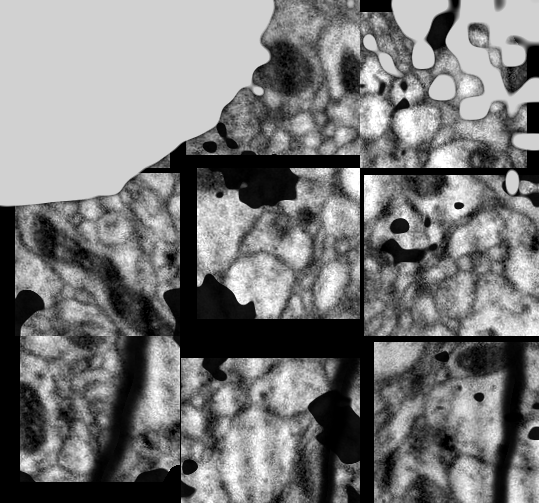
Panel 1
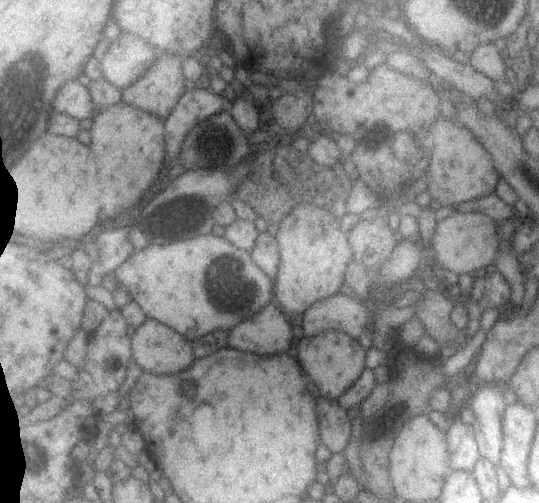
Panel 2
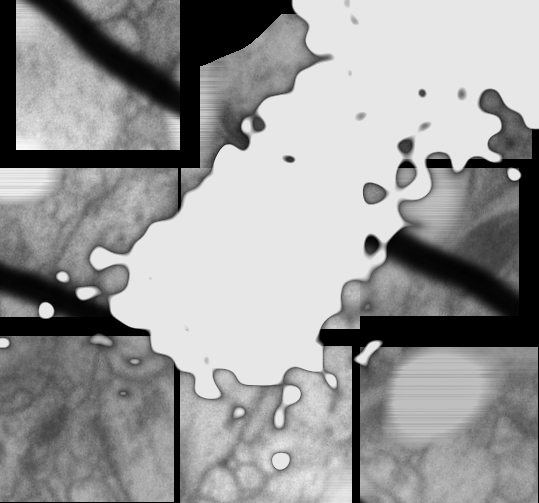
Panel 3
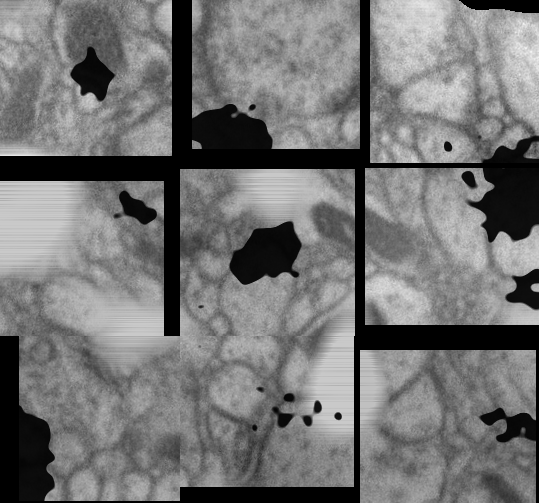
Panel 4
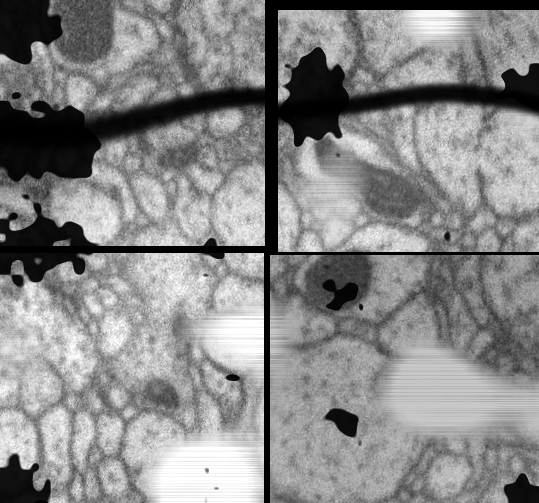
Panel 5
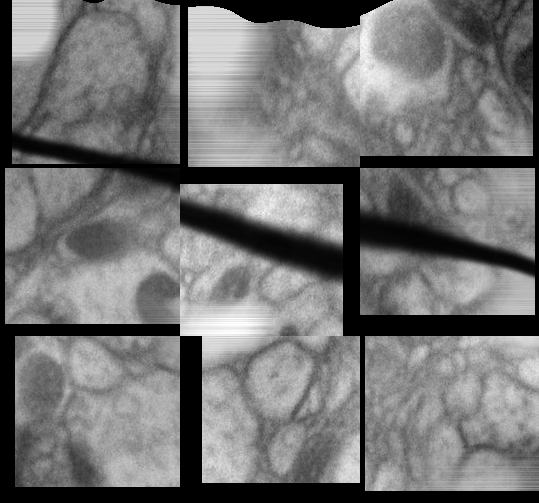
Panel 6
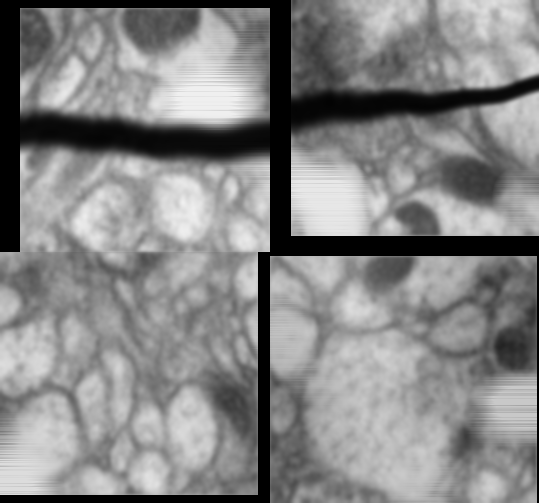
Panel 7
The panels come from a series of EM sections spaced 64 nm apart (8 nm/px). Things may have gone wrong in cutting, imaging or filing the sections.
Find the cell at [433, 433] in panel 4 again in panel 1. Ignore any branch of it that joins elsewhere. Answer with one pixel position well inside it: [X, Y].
[478, 484]

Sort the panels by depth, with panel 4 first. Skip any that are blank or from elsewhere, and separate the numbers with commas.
4, 5, 3, 2, 7, 6, 1

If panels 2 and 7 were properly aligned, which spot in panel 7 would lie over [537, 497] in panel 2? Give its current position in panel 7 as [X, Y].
[68, 472]

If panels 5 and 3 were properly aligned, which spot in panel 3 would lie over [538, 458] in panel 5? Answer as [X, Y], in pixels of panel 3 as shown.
[2, 481]

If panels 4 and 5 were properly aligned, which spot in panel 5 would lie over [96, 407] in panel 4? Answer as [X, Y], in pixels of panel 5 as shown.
[65, 347]

